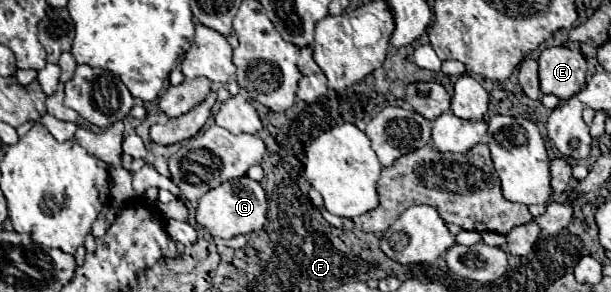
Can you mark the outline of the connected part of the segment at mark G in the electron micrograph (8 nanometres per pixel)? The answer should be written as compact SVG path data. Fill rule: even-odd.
M249 176L227 180L199 198L195 220L201 228L205 228L215 238L227 240L239 234L251 234L255 230L261 230L267 222L267 194L261 188L261 184L251 180Z

